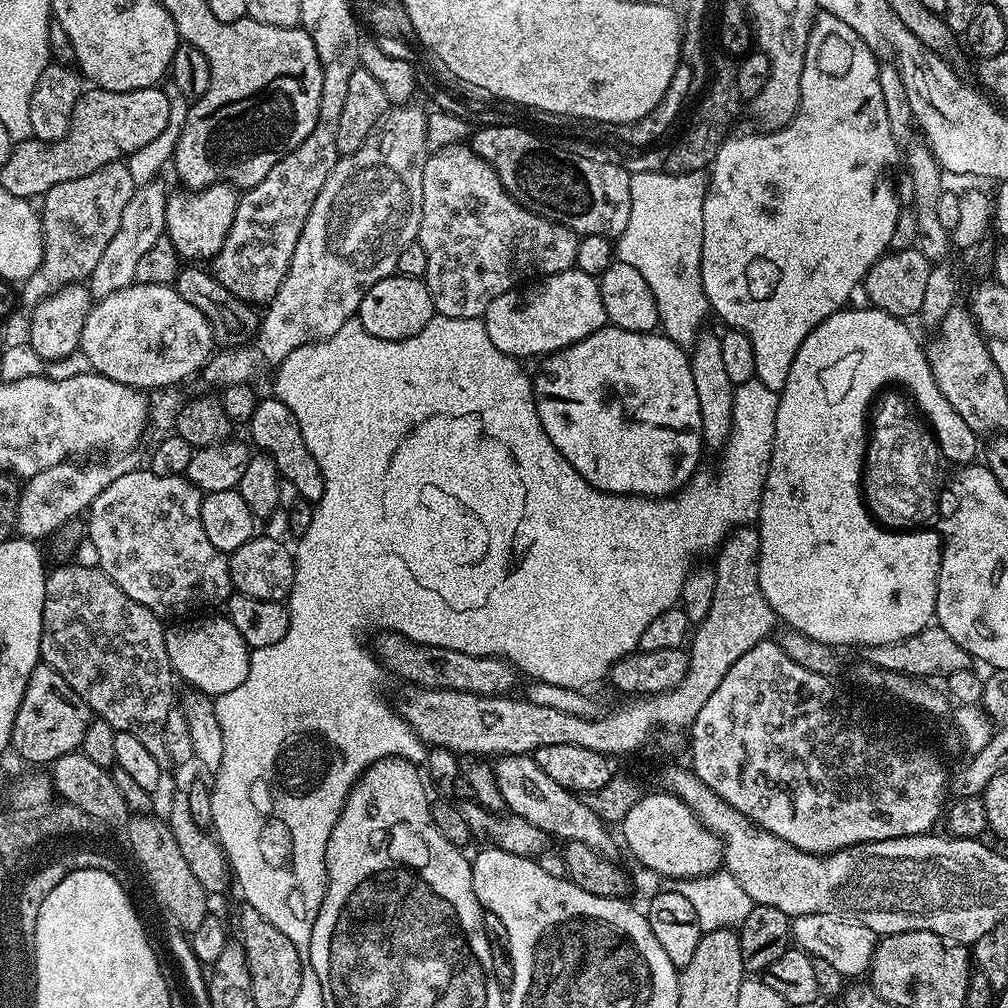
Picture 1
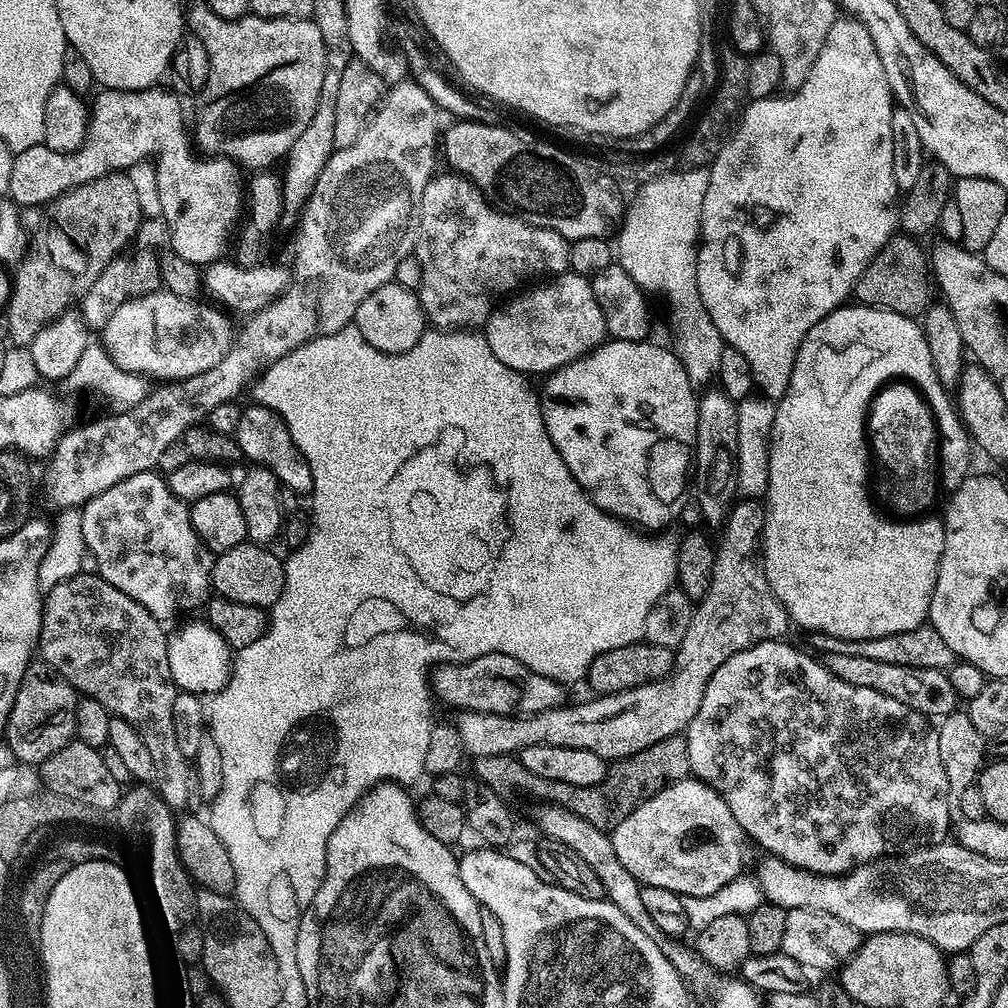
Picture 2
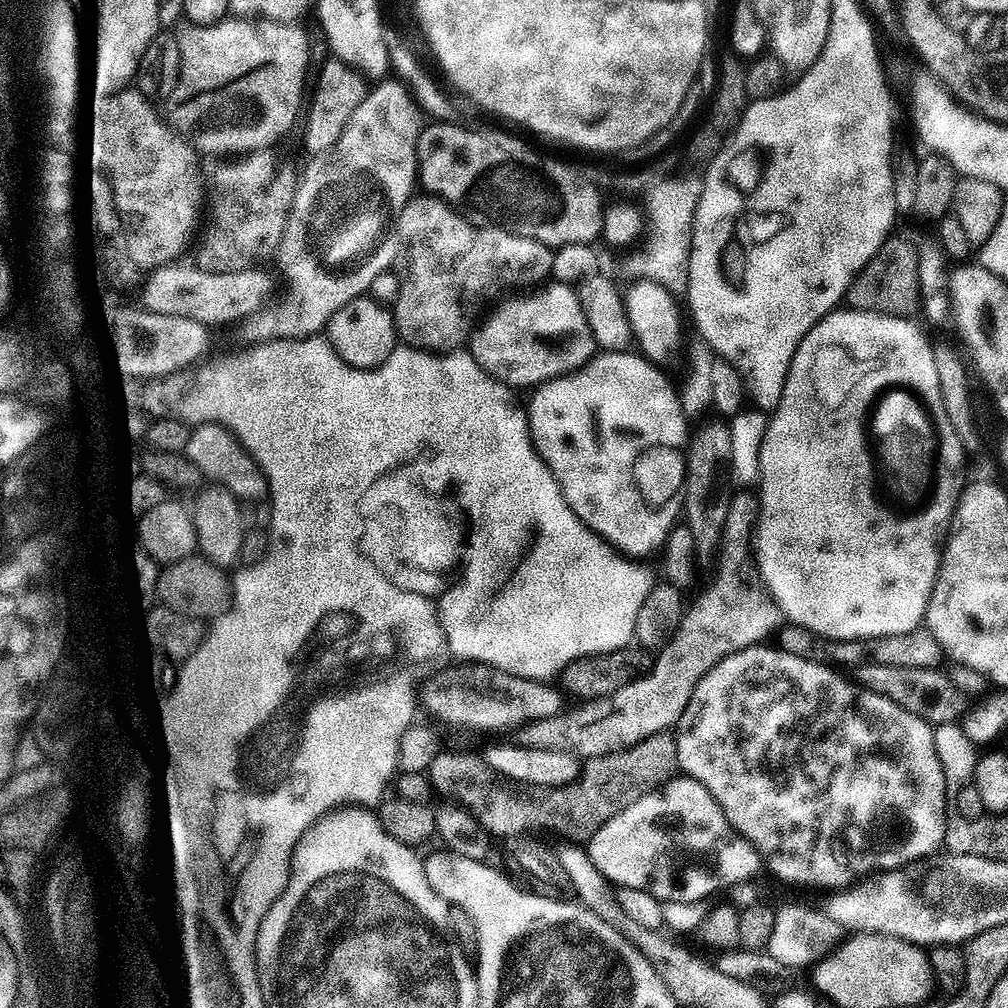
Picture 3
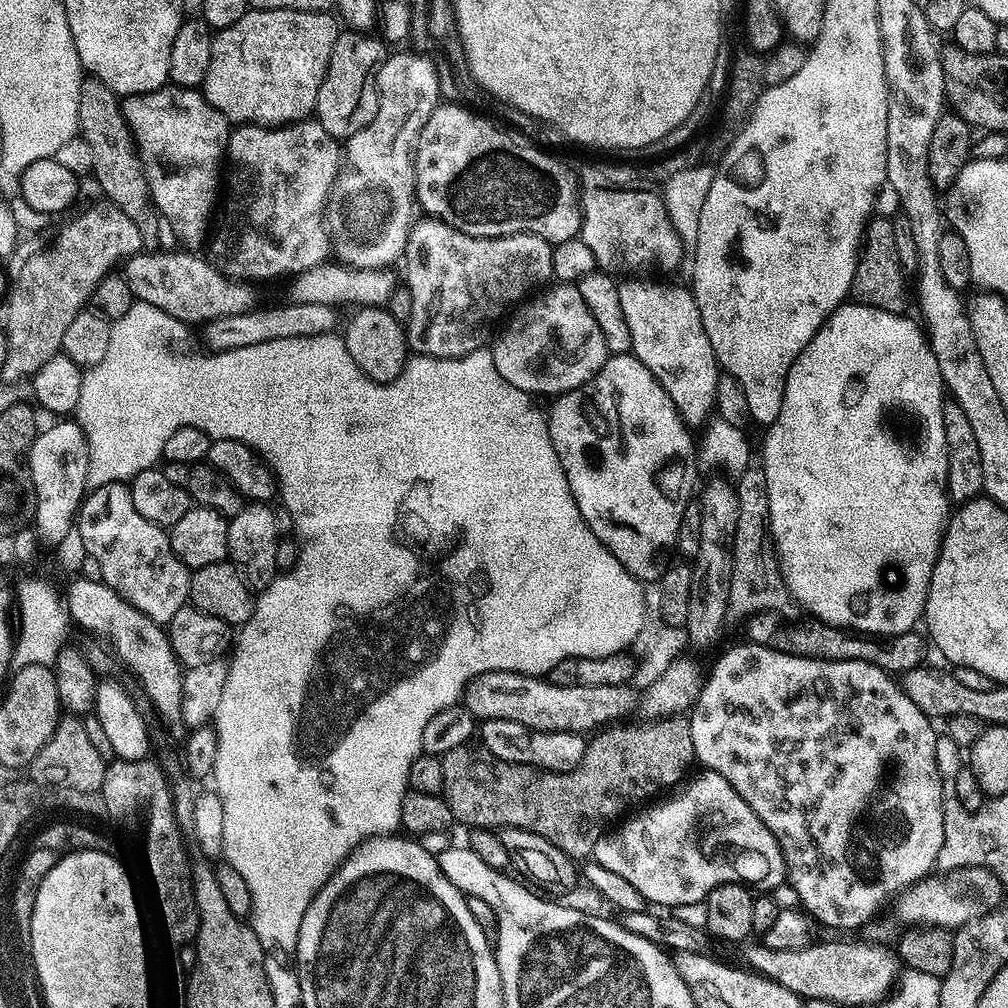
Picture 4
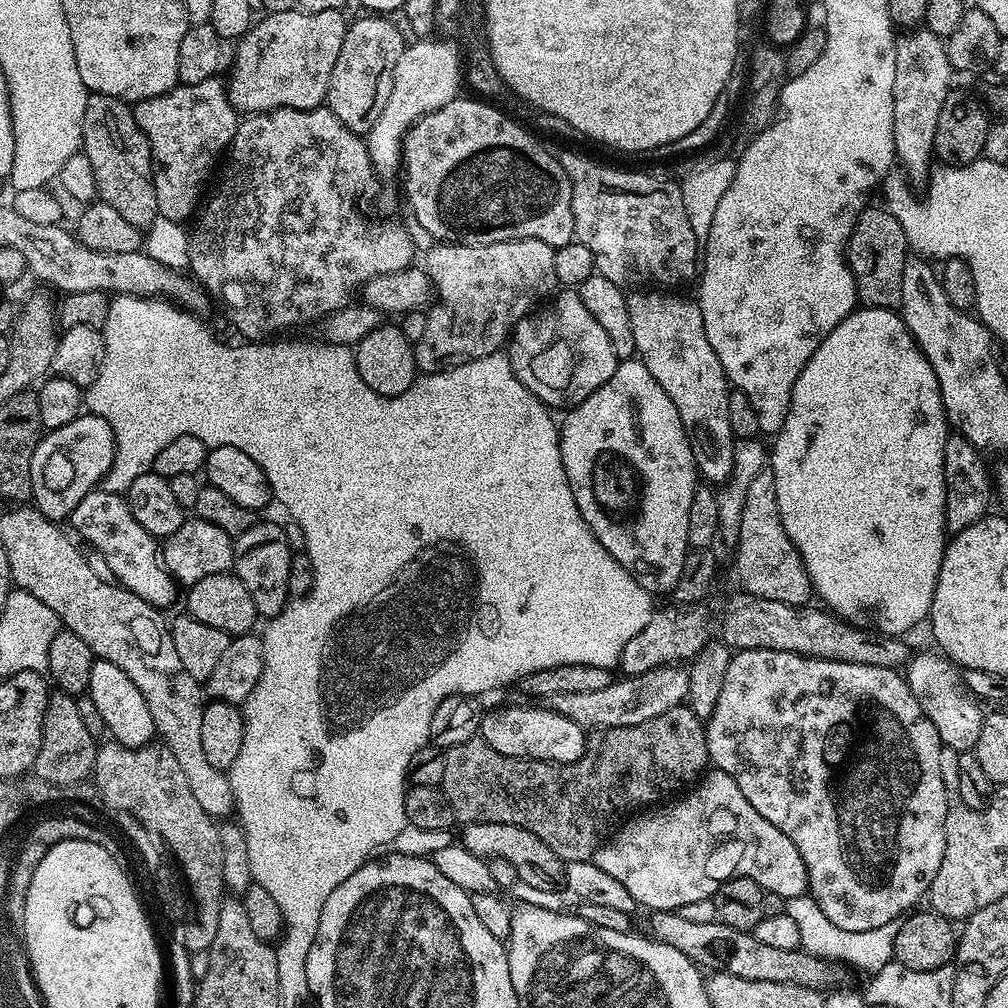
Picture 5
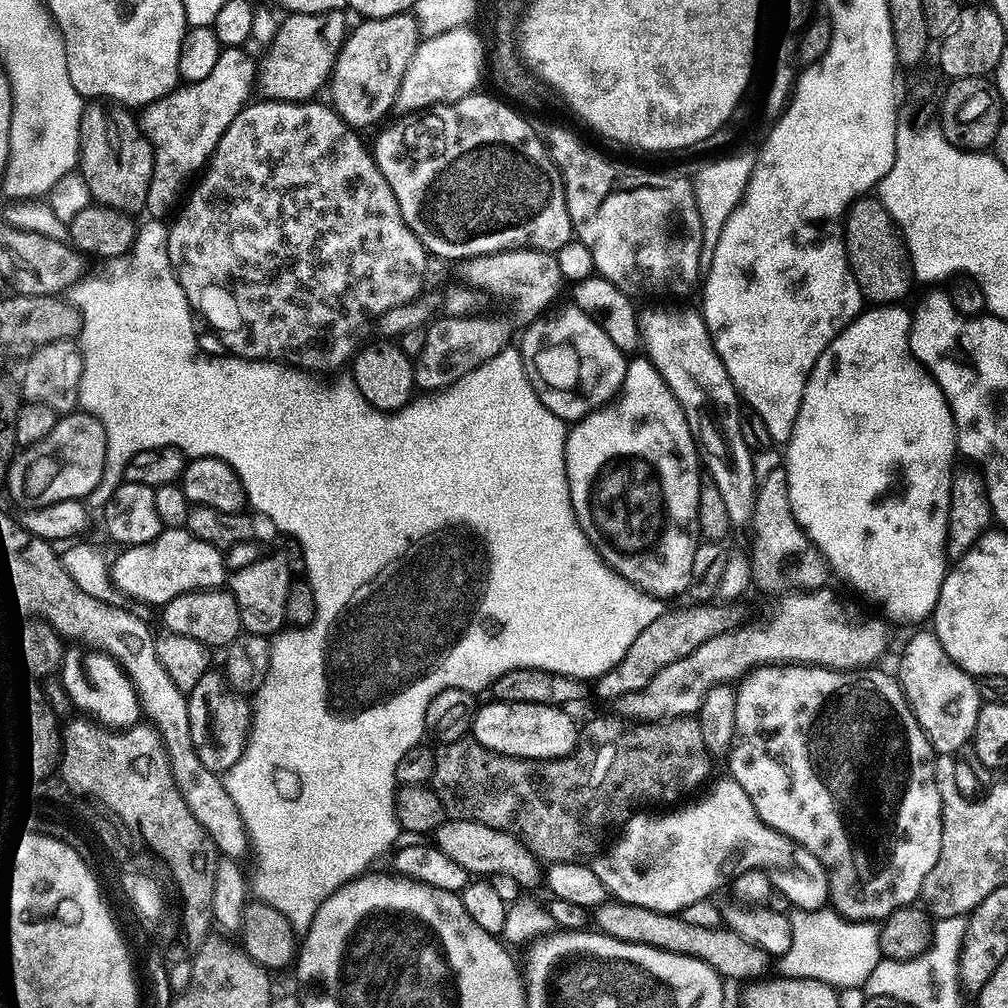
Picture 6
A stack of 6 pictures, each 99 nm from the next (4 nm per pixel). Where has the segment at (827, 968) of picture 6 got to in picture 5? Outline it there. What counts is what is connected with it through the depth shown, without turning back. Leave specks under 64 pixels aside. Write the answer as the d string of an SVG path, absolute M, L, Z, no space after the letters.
M811 895L789 896L784 899L784 912L797 923L800 945L809 955L818 957L825 962L842 961L854 968L874 974L885 967L894 957L894 940L900 928L900 920L891 920L886 927L874 930L850 931L835 926L826 918Z

